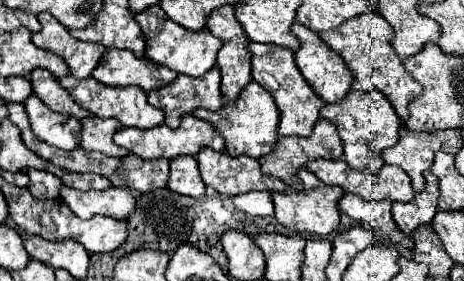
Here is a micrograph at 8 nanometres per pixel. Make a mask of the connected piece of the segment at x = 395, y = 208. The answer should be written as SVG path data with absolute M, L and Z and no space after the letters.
M428 169L424 173L426 177L426 187L422 193L414 195L414 201L408 203L392 203L392 217L396 225L410 235L418 225L430 223L432 217L436 215L436 201L438 201L438 179L434 173Z

